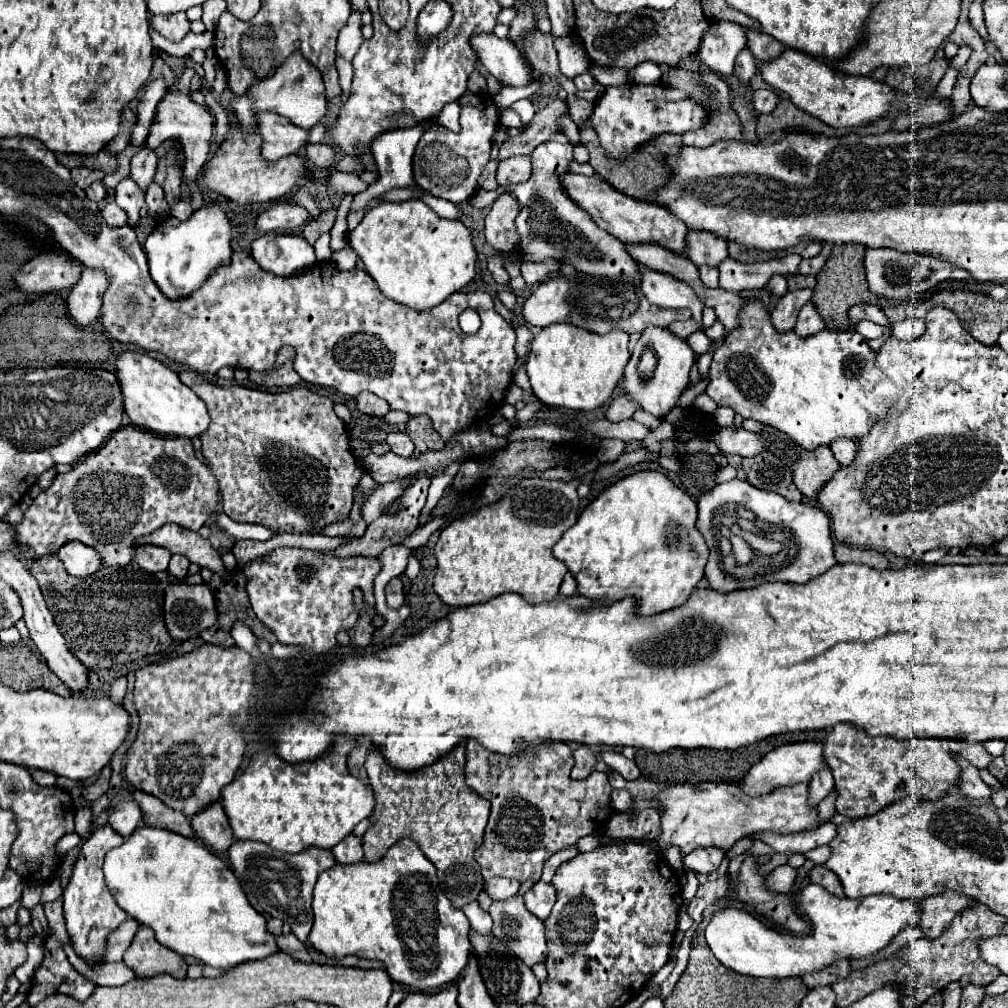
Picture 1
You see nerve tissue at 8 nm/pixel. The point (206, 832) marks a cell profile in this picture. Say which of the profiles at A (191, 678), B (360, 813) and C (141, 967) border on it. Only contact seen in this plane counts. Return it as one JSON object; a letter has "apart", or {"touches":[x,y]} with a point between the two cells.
{"A":{"touches":[204,808]},"B":{"touches":[227,820]},"C":"apart"}

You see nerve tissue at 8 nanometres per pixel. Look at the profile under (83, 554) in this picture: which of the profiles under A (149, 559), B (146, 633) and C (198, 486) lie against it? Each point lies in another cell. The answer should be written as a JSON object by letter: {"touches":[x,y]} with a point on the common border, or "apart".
{"A":"apart","B":{"touches":[73,575]},"C":{"touches":[84,545]}}

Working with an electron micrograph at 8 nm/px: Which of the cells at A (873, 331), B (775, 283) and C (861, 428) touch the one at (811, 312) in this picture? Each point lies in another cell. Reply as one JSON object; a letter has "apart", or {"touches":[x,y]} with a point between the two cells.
{"A":"apart","B":"apart","C":{"touches":[809,335]}}

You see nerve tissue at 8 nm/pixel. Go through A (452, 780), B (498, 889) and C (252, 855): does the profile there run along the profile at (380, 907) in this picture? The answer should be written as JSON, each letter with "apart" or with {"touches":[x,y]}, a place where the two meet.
{"A":{"touches":[428,859]},"B":"apart","C":{"touches":[312,900]}}

